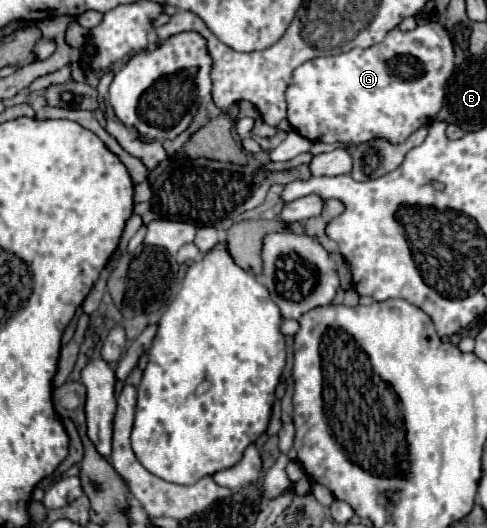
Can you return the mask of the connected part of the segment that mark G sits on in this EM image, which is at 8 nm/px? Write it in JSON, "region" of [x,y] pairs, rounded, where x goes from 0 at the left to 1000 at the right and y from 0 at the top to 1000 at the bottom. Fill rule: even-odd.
{"region":[[[883,40],[848,59],[807,55],[791,78],[754,89],[721,93],[680,108],[647,108],[606,131],[589,165],[589,225],[598,241],[634,267],[663,271],[745,271],[766,259],[799,267],[832,267],[848,248],[893,229],[910,191],[918,150],[934,136],[930,81],[903,42]]]}

